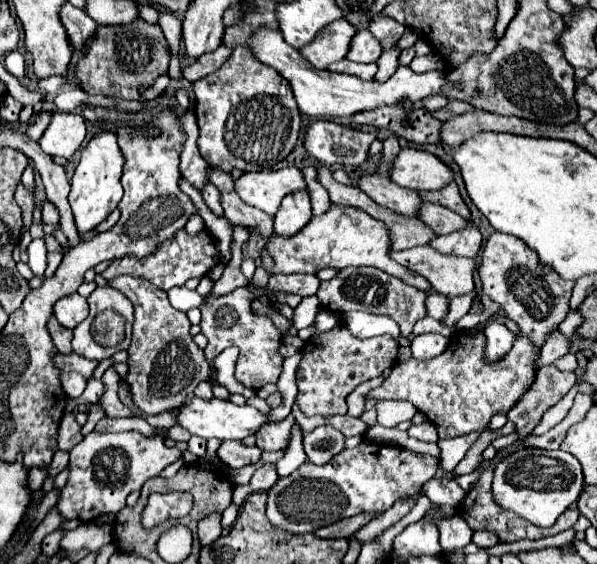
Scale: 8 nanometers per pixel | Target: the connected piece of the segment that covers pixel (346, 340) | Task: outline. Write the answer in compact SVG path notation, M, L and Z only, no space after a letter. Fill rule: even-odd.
M339 323L331 331L321 333L319 337L305 343L303 359L297 369L299 409L307 417L345 415L347 413L345 397L363 381L379 377L379 373L383 373L383 369L393 367L395 361L397 361L397 341L391 335L357 339L351 335L351 331L343 323ZM319 357L323 357L325 361Z

